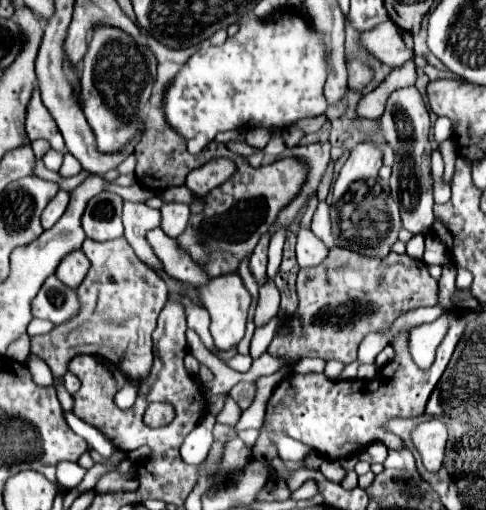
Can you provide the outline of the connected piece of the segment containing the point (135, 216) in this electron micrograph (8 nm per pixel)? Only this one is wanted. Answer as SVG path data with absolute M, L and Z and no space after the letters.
M123 202L123 226L125 226L125 238L131 244L131 248L135 250L135 254L139 256L139 260L143 260L149 268L159 270L163 268L163 264L159 262L159 258L153 254L151 246L145 240L145 234L153 228L159 226L161 214L155 208L149 208L147 204L139 204L139 202Z

